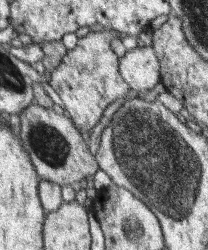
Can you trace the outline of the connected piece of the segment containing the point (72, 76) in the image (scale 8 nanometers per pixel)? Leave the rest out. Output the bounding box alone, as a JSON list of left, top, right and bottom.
[50,31,132,135]

